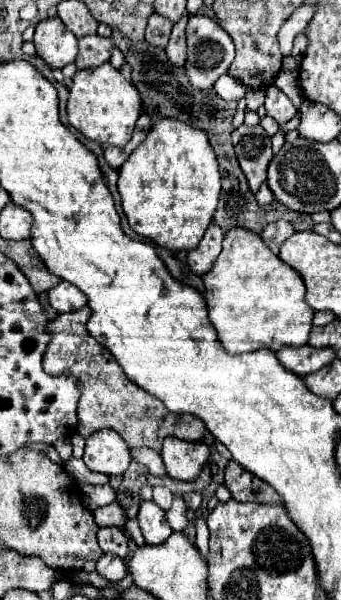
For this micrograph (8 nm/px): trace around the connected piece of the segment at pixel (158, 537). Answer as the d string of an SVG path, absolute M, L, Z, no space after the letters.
M140 501L140 509L136 515L144 539L148 545L160 545L172 533L164 511L154 501Z

